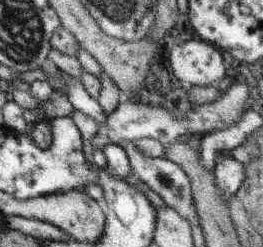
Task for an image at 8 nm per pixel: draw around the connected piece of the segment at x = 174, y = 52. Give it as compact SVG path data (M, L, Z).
M187 41L173 47L169 54L172 78L186 86L216 85L226 77L221 49L205 41Z

